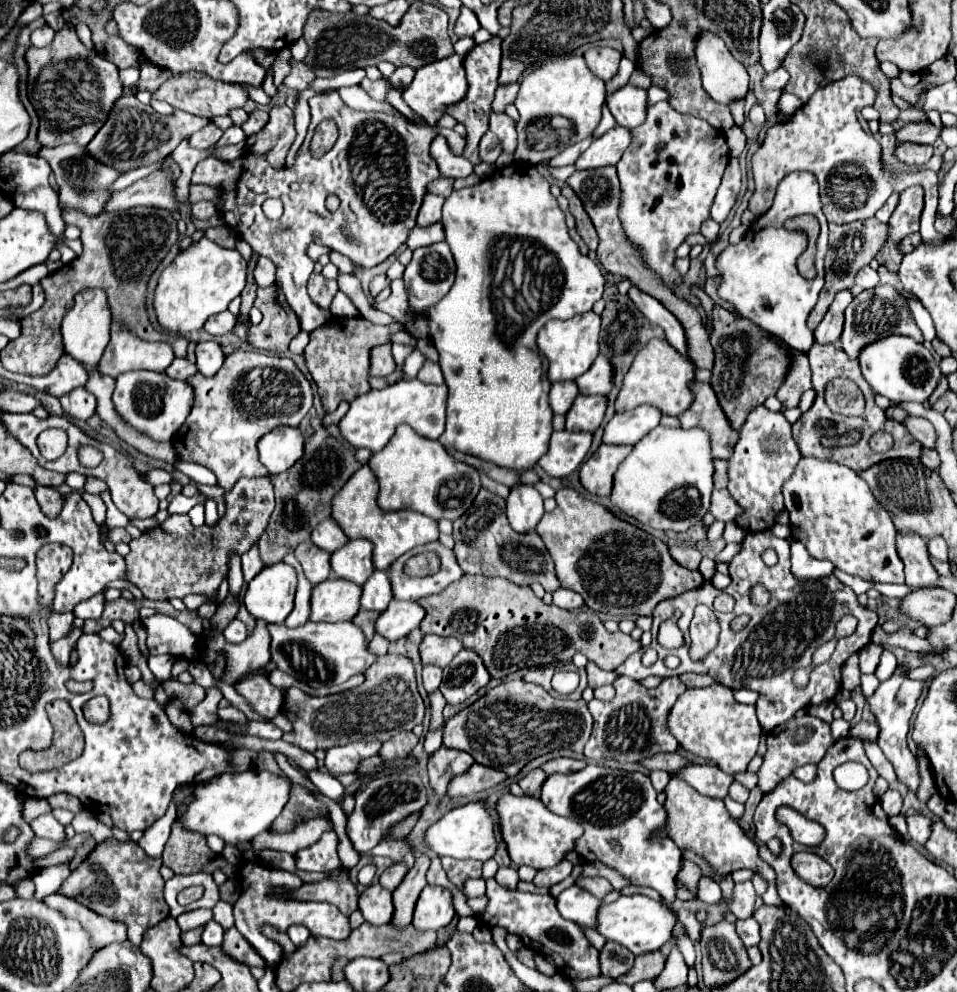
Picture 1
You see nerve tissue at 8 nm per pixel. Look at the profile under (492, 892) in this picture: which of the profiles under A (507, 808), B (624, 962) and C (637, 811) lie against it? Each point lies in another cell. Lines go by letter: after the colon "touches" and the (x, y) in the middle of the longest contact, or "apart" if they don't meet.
A: apart
B: touches (599, 964)
C: apart

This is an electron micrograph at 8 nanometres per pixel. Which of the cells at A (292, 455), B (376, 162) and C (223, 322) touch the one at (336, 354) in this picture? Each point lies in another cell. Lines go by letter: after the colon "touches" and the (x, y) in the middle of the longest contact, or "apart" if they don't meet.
A: apart
B: touches (319, 326)
C: apart

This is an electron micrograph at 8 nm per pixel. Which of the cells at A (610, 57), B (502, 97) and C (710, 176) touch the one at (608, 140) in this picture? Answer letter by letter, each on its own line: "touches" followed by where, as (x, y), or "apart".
A: apart
B: apart
C: touches (625, 148)

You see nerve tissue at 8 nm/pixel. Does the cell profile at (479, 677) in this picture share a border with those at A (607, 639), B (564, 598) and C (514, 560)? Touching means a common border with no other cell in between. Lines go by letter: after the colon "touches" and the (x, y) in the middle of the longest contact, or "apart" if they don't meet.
A: touches (482, 659)
B: apart
C: apart

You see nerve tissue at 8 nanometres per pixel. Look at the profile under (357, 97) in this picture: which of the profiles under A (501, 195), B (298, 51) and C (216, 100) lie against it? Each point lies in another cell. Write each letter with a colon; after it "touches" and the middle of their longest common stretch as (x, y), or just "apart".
A: apart
B: apart
C: apart

